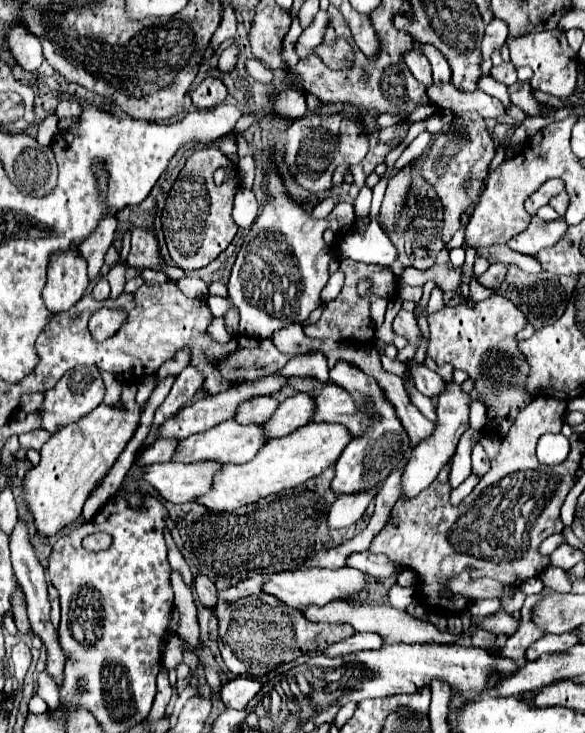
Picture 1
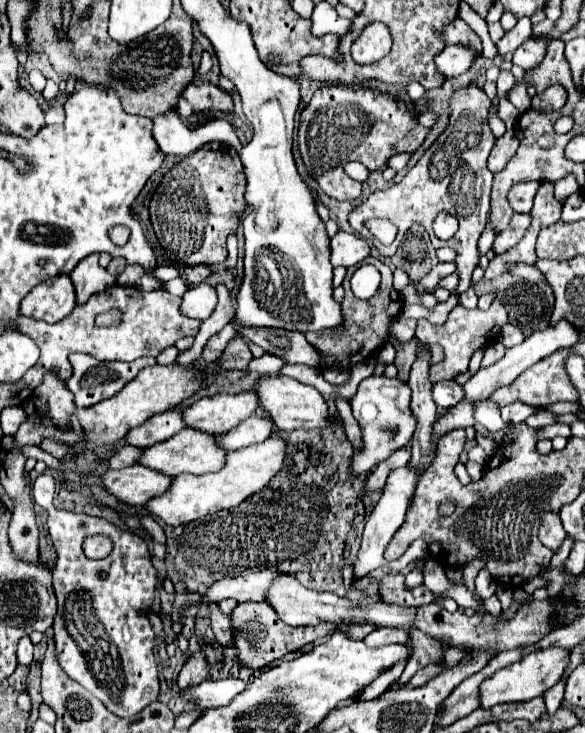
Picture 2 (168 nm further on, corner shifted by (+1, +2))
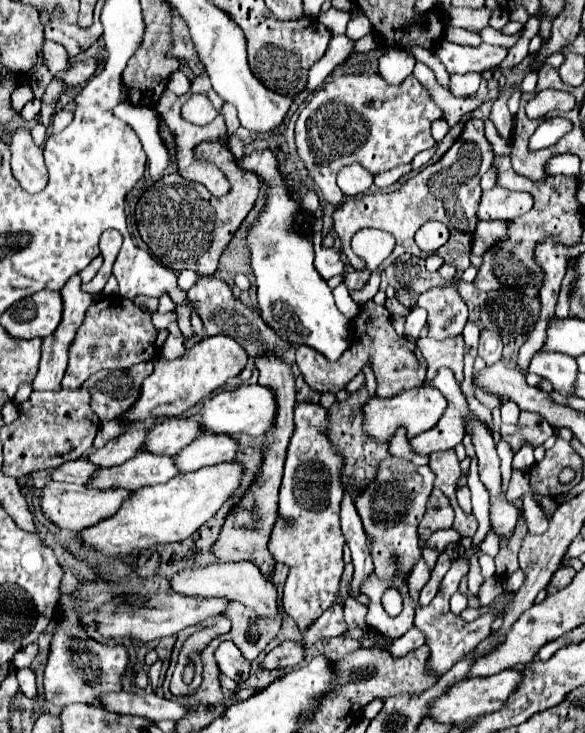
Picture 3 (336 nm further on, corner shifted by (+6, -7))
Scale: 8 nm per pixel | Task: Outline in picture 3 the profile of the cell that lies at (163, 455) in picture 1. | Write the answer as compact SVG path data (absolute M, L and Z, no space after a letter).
M86 458L72 460L68 464L62 464L58 470L52 472L52 480L62 480L62 482L74 482L74 484L90 484L94 474L100 470L100 466L92 464Z

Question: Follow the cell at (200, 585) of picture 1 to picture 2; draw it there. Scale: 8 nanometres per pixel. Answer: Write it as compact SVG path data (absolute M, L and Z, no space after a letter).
M209 605L211 613L211 627L215 633L215 639L221 647L233 647L233 627L231 621L219 611L217 605Z

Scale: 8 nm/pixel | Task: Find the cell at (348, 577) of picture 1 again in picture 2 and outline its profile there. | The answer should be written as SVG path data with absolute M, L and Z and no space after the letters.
M257 571L257 573L243 573L239 577L223 577L209 585L201 593L201 605L219 603L223 599L235 599L237 603L245 601L265 601L265 591L269 589L271 581L277 577L277 571Z

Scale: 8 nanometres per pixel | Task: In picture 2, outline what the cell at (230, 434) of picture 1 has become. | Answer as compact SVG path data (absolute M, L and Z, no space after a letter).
M185 429L179 431L177 435L173 435L173 439L165 439L153 447L147 447L139 459L139 465L145 465L149 469L161 471L163 475L179 475L179 473L191 473L191 475L203 475L203 473L211 473L211 471L219 471L225 463L225 451L217 447L215 437L195 431L195 429Z

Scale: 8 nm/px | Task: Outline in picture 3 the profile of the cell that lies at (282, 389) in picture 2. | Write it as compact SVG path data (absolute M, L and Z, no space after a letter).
M262 384L238 386L236 390L222 390L204 402L204 408L198 412L198 420L204 432L212 434L250 434L262 436L268 434L276 426L278 402L272 388Z

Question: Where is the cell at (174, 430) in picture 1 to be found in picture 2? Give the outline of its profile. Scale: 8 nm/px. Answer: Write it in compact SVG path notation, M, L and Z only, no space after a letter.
M171 409L171 411L165 411L165 413L153 415L145 423L141 423L141 427L133 427L133 431L129 431L129 435L125 435L125 443L133 445L133 447L147 449L147 447L151 447L159 441L173 437L181 429L185 429L181 411Z

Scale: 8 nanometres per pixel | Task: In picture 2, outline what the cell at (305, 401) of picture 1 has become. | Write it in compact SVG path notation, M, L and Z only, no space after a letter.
M251 415L249 419L233 427L233 431L221 433L217 437L217 447L221 447L223 451L237 451L241 447L249 447L269 439L271 429L273 429L273 421L269 417Z

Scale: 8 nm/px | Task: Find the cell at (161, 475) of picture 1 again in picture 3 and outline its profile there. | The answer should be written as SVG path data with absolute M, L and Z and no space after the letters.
M50 482L42 488L42 510L44 514L58 526L66 530L86 530L100 520L106 520L108 516L116 514L118 508L132 496L130 490L124 488L108 488L98 490L90 486L80 484L68 484L68 482Z

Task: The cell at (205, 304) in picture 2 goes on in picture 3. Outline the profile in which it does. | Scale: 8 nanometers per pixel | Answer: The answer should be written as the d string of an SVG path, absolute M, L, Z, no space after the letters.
M154 312L154 314L152 314L152 320L154 320L154 324L156 324L158 328L166 330L172 322L176 322L176 320L178 320L178 314L176 314L176 312L166 312L166 314Z

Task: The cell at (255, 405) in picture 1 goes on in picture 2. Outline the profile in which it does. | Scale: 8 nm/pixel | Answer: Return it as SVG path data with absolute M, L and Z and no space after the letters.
M251 391L237 395L203 397L183 409L185 425L209 435L221 435L237 423L253 415L257 409L257 395Z

